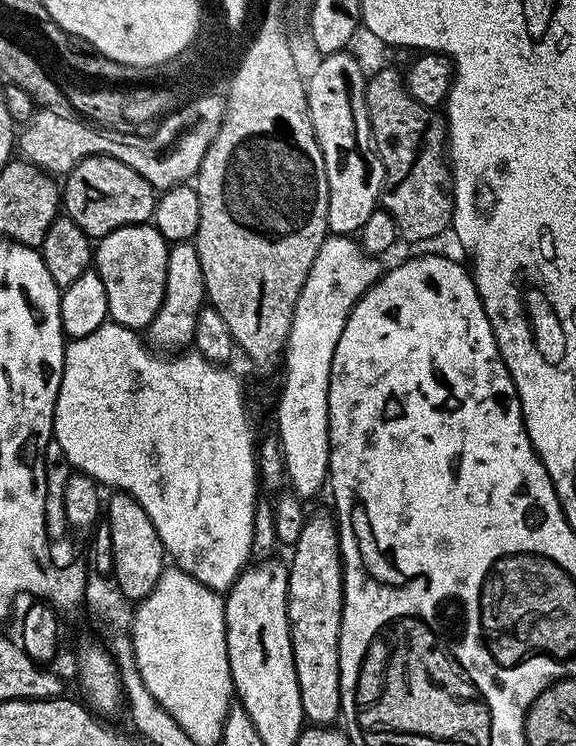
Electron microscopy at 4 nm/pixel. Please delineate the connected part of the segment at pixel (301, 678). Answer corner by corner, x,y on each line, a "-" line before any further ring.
309,515
291,552
292,560
288,564
288,625
302,710
309,725
332,726
342,716
340,631
344,609
344,564
340,560
340,536
336,533
335,519
331,515

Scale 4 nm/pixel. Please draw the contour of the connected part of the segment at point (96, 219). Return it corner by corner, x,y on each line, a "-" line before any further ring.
87,156
85,160
74,165
71,172
67,173
65,180
68,181
63,181
62,184
63,211
74,222
78,222
78,226
90,238
105,236
131,224
147,224
153,219
158,199
157,189
152,188
150,182
146,182
146,178
142,178
142,174
138,174
130,166
118,162
113,156

